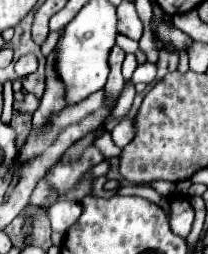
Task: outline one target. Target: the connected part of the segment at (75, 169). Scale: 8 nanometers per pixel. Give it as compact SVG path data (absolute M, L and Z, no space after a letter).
M91 145L87 151L79 157L79 161L73 163L55 163L51 171L37 183L31 203L37 207L45 205L47 199L47 189L49 185L55 185L61 193L61 199L73 199L81 201L85 195L89 195L91 189L91 177L83 177L93 165L101 163L105 157Z

